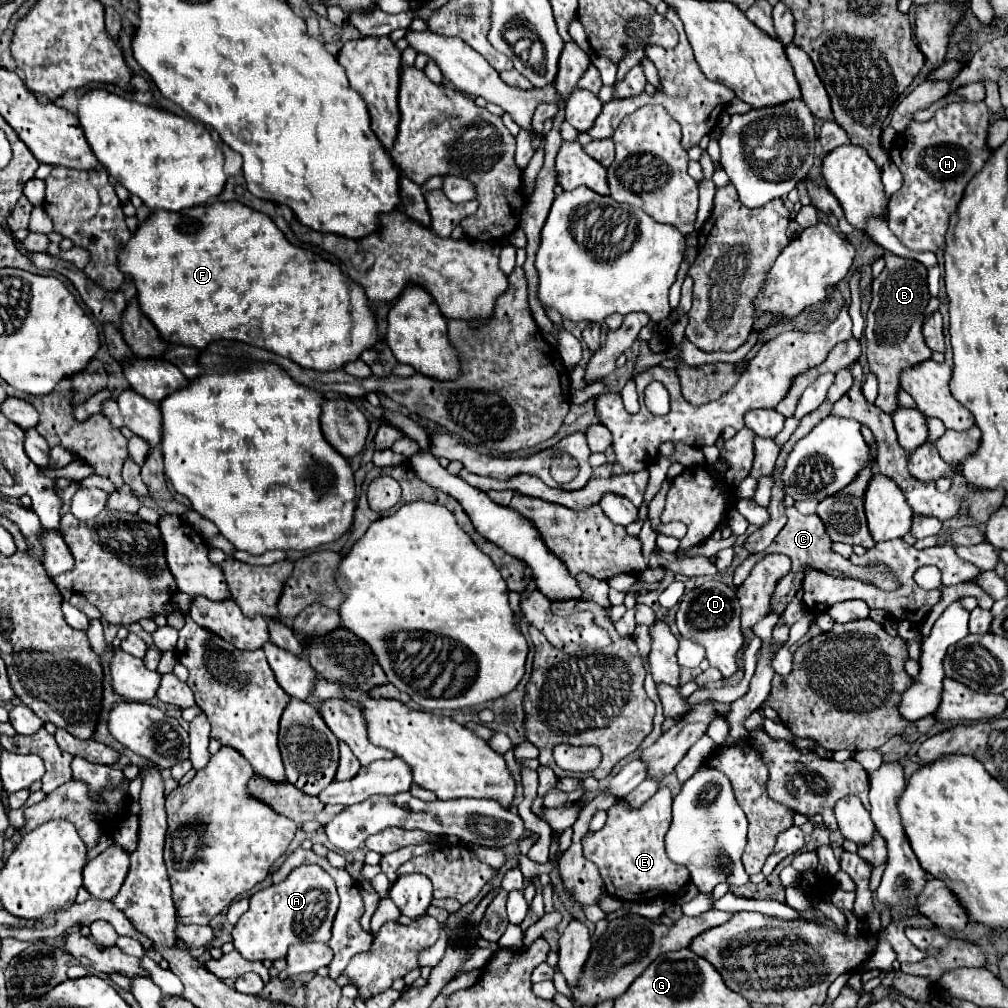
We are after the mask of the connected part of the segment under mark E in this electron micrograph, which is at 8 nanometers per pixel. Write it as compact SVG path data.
M659 787L657 793L641 807L631 807L625 799L617 799L607 809L605 827L583 837L583 855L597 865L609 895L623 901L643 901L665 893L673 895L689 883L687 867L673 863L663 845L663 837L671 823L671 801L673 795L667 787Z

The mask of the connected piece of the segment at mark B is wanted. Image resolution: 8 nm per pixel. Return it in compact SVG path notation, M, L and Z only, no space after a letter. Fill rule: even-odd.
M885 251L885 269L879 277L873 279L873 301L867 311L865 323L865 355L871 371L879 381L879 397L875 405L885 413L893 413L897 409L897 389L899 389L899 373L905 367L917 365L931 357L931 349L925 345L921 335L923 311L929 303L927 291L927 267L919 261L899 257L891 251Z

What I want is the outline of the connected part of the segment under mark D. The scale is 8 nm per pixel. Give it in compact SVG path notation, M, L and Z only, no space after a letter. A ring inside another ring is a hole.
M709 579L709 581L703 581L699 587L691 589L689 593L685 593L683 599L679 601L677 629L681 637L705 649L705 659L711 663L711 667L719 669L723 677L731 677L737 671L735 653L743 645L739 617L741 617L741 605L739 605L735 587L719 579Z

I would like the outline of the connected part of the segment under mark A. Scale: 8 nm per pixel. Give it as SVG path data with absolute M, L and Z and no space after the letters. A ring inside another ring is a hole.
M303 865L289 873L289 877L277 885L251 895L247 913L233 927L233 945L249 961L273 961L287 955L289 945L331 939L331 925L339 907L339 895L333 879L317 865Z

